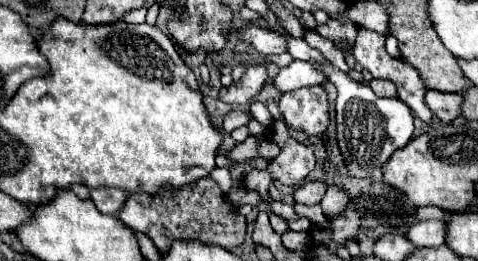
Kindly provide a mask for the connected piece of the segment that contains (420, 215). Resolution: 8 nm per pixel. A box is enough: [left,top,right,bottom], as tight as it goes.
[415,206,445,220]

